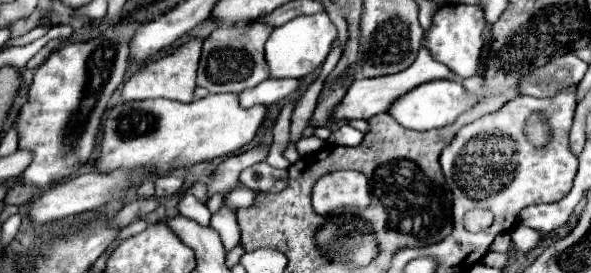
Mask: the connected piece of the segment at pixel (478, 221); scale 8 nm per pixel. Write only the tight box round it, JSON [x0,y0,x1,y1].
[463,210,493,232]

